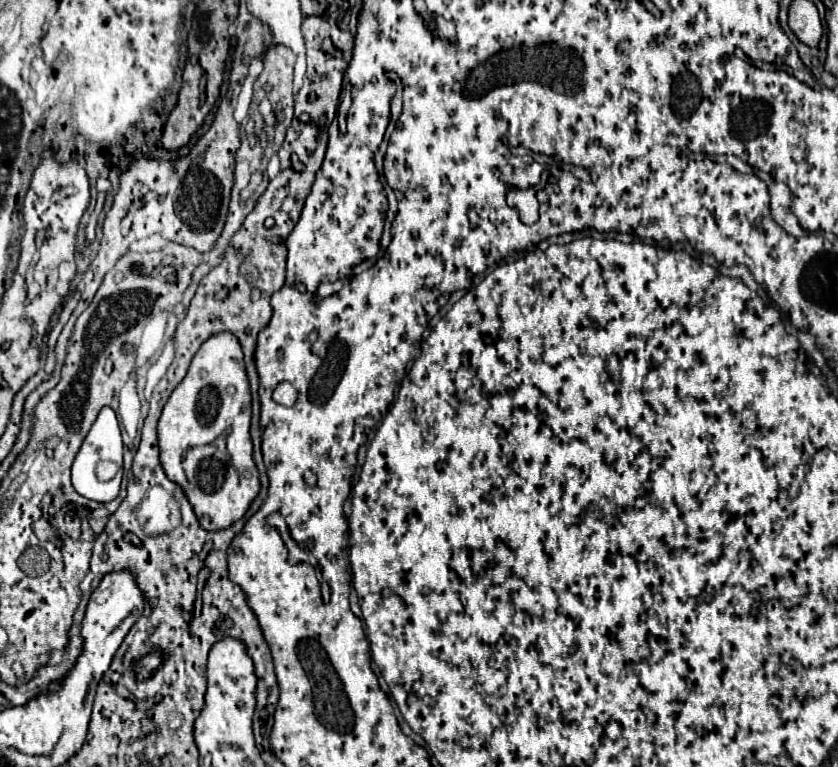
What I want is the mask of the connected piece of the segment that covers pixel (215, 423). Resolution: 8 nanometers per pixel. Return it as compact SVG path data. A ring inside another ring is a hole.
M231 332L213 334L201 344L187 376L171 392L157 426L163 470L185 490L205 530L229 528L259 494L249 422L251 390L239 340Z

